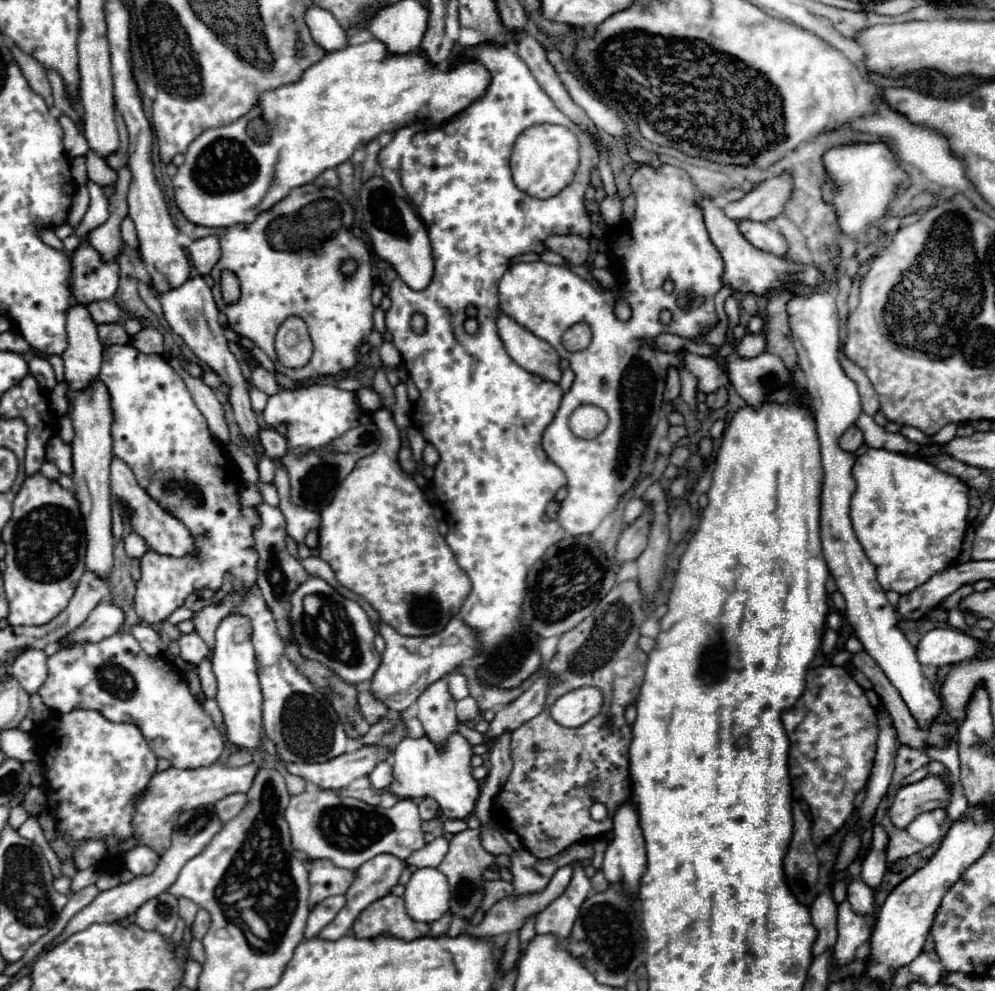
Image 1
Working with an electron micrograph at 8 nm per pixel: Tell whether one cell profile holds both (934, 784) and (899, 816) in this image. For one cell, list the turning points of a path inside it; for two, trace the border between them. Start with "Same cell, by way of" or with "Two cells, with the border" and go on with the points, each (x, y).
Same cell, by way of (918, 801)

